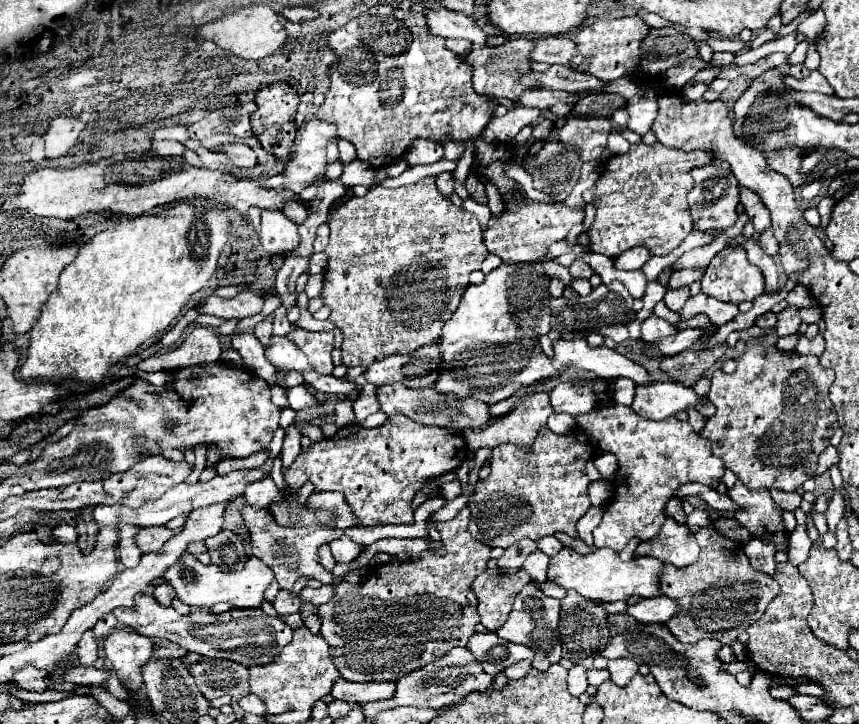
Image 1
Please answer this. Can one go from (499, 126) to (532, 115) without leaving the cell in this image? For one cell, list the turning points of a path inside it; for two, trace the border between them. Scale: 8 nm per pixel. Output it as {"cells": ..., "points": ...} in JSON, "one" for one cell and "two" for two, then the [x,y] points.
{"cells":"one","points":[[515,117]]}

